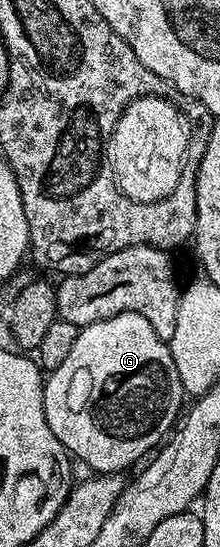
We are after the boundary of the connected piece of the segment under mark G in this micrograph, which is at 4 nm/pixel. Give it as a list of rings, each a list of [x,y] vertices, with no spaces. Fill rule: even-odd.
[[[122,312],[83,327],[66,360],[44,379],[44,411],[50,432],[58,436],[73,459],[81,458],[92,469],[89,471],[96,474],[119,474],[127,471],[127,466],[134,465],[143,454],[151,455],[177,425],[182,414],[180,401],[185,398],[171,345],[160,338],[150,320],[138,312]]]

